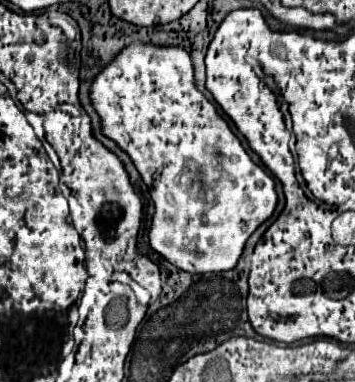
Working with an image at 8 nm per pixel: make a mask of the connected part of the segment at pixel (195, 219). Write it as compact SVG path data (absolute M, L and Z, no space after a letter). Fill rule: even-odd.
M131 43L101 69L89 87L89 99L101 119L101 133L129 153L155 205L149 245L187 273L235 269L245 241L277 207L273 177L243 149L217 107L195 87L193 63L183 47Z

